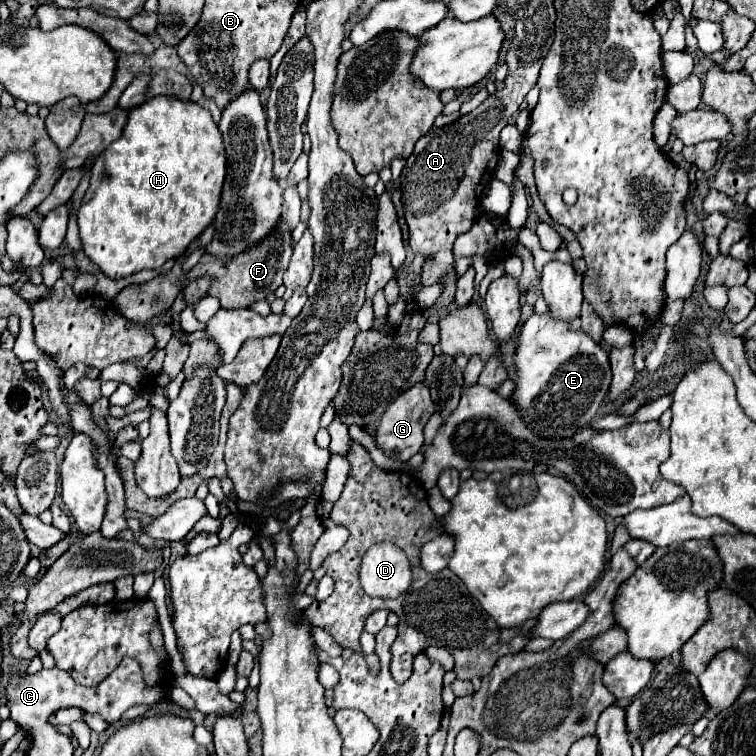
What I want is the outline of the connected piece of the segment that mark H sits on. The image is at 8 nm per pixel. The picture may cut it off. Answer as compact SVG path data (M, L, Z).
M155 96L149 98L145 104L131 108L129 116L127 116L127 126L123 128L123 134L119 140L111 142L111 146L107 146L93 162L91 168L91 184L89 190L85 192L85 198L81 202L81 208L77 212L77 222L79 222L79 238L83 244L83 252L89 256L91 262L95 262L101 272L109 278L125 278L131 276L135 272L141 270L155 270L161 268L167 260L177 258L181 252L185 252L185 248L213 222L217 210L219 210L219 198L221 198L221 188L223 188L223 180L225 180L225 150L223 150L223 138L219 134L217 124L211 118L211 112L195 102L183 102L179 98L171 98L171 96Z

